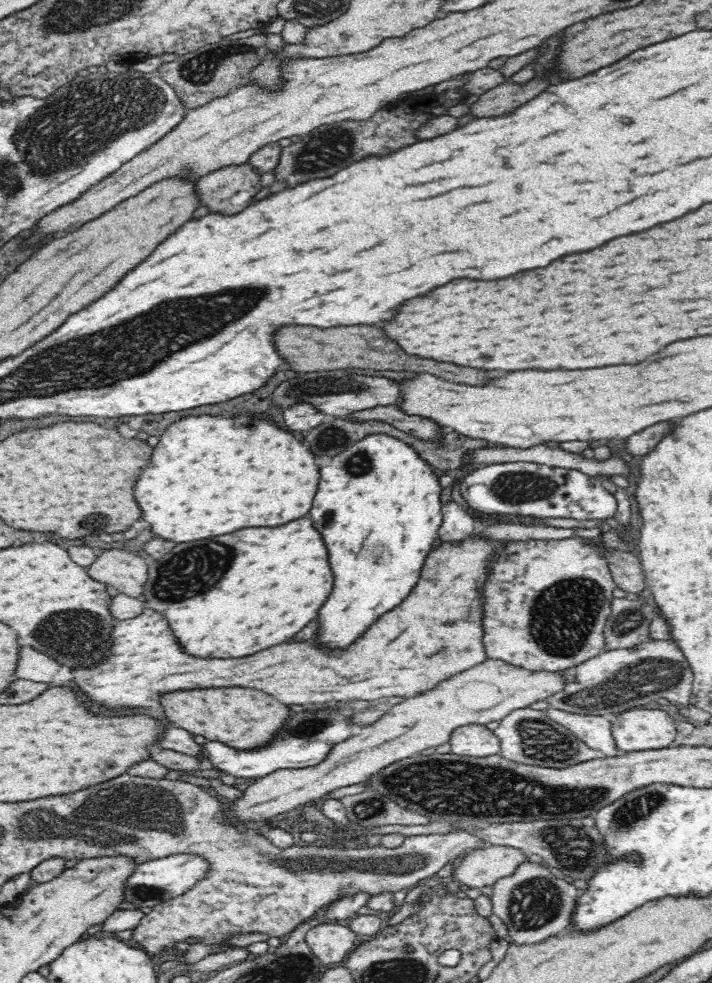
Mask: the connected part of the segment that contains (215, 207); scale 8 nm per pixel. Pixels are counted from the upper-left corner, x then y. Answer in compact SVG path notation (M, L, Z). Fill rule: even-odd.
M246 162L243 165L228 165L200 178L196 182L200 200L212 212L222 214L238 214L252 200L256 192L262 188L262 174L256 167ZM242 196L242 198L240 198Z

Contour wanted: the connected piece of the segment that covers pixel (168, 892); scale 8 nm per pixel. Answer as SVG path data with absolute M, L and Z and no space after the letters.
M172 854L166 858L158 858L140 863L125 882L126 902L132 902L134 906L156 906L164 901L183 895L188 889L207 875L209 864L205 858L200 858L195 854Z

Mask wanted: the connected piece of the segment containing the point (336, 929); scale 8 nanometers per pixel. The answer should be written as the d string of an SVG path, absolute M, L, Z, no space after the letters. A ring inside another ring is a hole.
M320 923L305 934L306 947L323 965L342 962L354 948L356 933L338 924Z

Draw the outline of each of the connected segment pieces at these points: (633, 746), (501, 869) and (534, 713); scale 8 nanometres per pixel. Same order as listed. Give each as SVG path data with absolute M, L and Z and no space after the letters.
M636 708L622 712L611 723L614 745L624 753L668 748L677 738L674 723L664 710Z
M486 845L468 852L451 876L469 888L493 886L498 879L510 876L519 864L534 859L517 848Z
M528 707L508 714L493 731L501 743L500 756L518 764L559 769L606 757L601 751L588 747L571 730L552 721L546 712Z

